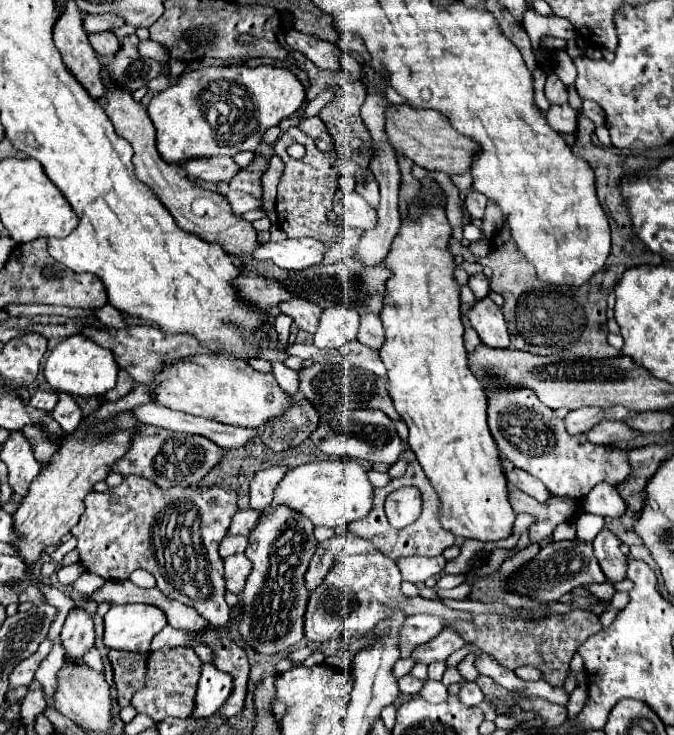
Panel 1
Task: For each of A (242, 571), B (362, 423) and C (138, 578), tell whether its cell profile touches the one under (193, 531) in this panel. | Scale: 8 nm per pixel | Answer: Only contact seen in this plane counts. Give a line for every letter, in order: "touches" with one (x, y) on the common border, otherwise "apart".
A: touches (223, 575)
B: apart
C: touches (147, 571)

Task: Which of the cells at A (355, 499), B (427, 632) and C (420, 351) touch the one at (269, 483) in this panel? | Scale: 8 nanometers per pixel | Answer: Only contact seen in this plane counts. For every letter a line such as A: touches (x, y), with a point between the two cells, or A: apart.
A: touches (273, 495)
B: apart
C: apart

